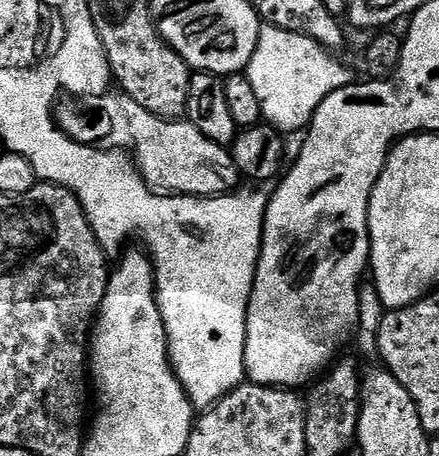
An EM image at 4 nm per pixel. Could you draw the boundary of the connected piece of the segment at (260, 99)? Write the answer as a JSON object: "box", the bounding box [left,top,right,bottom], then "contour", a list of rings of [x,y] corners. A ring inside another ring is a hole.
{"box":[244,29,352,121],"contour":[[[277,29],[259,30],[258,44],[244,74],[252,85],[252,93],[256,93],[256,101],[262,110],[262,119],[266,121],[274,121],[270,119],[303,119],[303,121],[309,121],[314,117],[314,110],[332,92],[338,91],[341,87],[351,86],[352,78],[350,79],[349,73],[330,55],[333,54],[327,48],[322,47],[307,35]]]}

